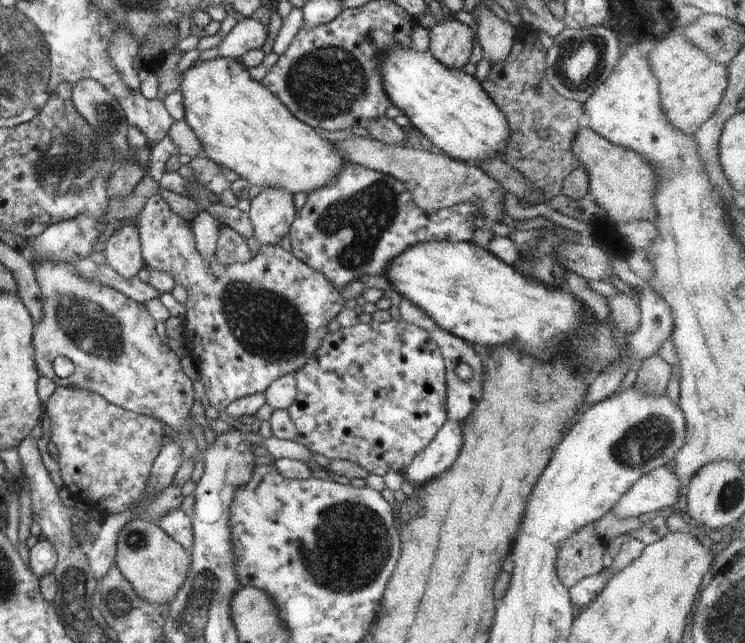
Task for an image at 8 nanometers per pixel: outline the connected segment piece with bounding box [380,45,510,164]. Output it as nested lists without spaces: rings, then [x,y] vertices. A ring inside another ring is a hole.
[[[407,45],[392,48],[390,53],[380,60],[380,76],[384,92],[390,98],[392,105],[405,114],[413,126],[450,158],[471,164],[484,162],[497,155],[501,158],[502,150],[506,150],[510,140],[508,120],[504,118],[504,112],[488,98],[481,83],[473,76],[462,70],[444,66],[430,54],[429,50],[418,52]]]

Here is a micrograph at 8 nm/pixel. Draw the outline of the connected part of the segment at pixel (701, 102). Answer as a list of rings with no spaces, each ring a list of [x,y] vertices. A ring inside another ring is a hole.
[[[670,36],[648,54],[650,68],[658,80],[660,102],[668,121],[684,134],[694,134],[716,112],[728,86],[727,65],[712,60],[688,36]]]

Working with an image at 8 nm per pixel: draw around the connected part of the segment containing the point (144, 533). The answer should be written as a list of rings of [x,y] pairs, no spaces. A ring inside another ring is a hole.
[[[146,519],[130,520],[116,537],[115,564],[142,600],[170,604],[188,576],[191,554],[157,524]]]

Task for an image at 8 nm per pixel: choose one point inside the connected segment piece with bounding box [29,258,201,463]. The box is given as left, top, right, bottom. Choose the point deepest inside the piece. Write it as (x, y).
(111, 339)

